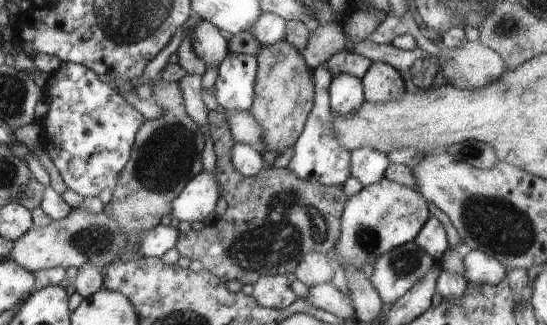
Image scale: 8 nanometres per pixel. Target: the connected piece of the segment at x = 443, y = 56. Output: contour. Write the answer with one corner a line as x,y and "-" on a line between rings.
471,39
460,48
442,48
436,57
446,84
459,89
486,86
506,71
503,58
495,50

